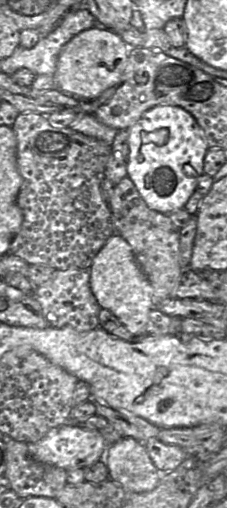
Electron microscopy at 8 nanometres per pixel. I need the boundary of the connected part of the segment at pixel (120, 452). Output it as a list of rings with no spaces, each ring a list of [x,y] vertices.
[[[123,437],[106,452],[109,479],[132,492],[155,489],[162,473],[153,463],[144,443],[131,437]]]

